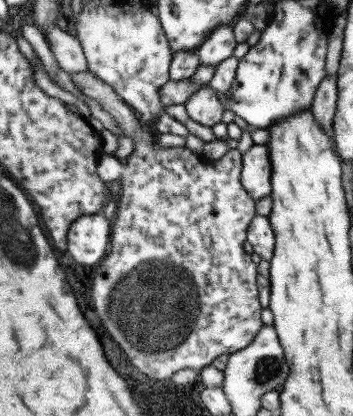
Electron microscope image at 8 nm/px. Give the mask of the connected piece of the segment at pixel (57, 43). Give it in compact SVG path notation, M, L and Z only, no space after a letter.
M54 25L41 31L59 68L66 73L87 71L86 61L77 38Z

